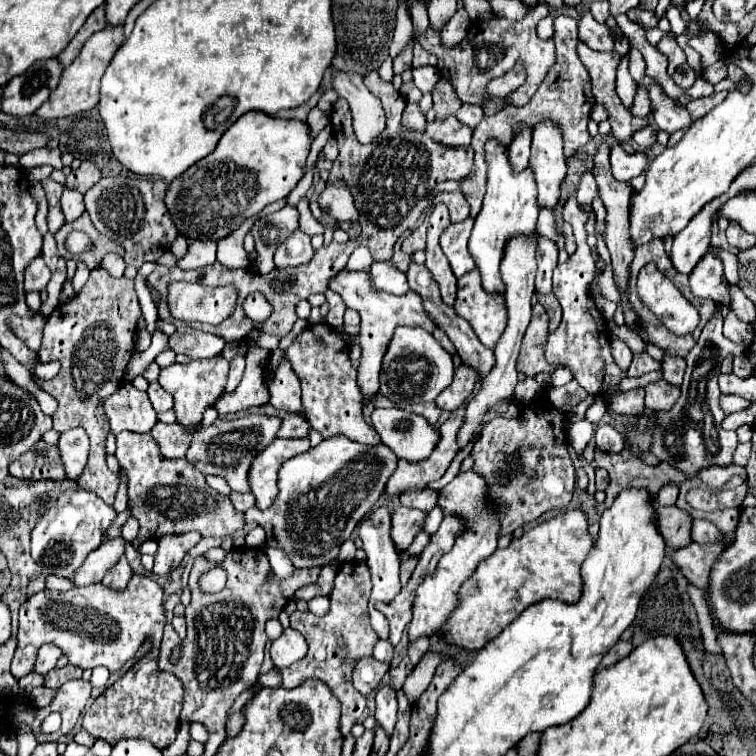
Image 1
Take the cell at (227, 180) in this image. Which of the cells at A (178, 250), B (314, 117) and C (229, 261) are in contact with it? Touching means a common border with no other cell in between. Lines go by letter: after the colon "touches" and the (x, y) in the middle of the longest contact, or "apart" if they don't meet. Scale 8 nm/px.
A: touches (185, 236)
B: touches (308, 132)
C: touches (237, 228)

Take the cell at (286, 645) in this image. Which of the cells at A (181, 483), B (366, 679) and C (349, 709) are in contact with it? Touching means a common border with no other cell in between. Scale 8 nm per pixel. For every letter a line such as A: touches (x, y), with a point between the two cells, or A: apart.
A: apart
B: apart
C: touches (306, 648)

